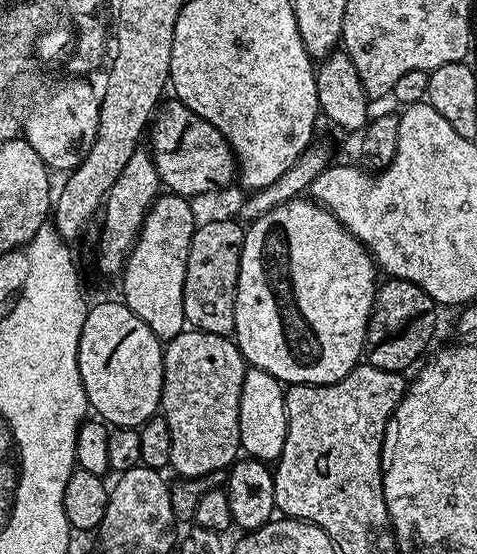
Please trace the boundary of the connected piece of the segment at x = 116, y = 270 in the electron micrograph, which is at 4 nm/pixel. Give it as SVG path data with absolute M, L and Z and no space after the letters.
M147 150L135 152L133 158L129 158L125 170L121 170L121 178L113 182L101 209L103 229L99 232L99 253L95 256L95 264L105 275L118 277L122 273L127 256L137 242L141 226L159 195L161 181L154 155Z

